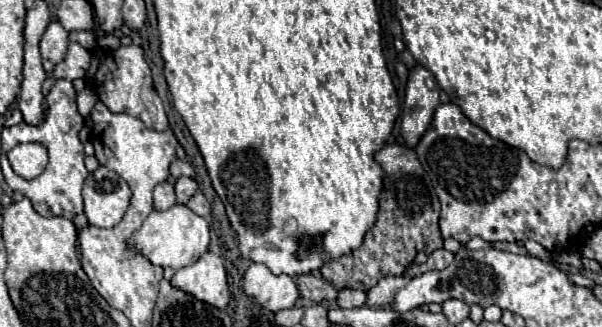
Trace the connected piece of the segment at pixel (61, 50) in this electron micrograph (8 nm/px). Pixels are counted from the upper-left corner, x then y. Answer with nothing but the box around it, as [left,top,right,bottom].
[41,22,67,72]

